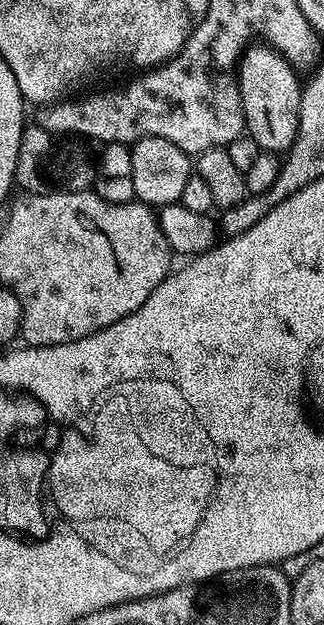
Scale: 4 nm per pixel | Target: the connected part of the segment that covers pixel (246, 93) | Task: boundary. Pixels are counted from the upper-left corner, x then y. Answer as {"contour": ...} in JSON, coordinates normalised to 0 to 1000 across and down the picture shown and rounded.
{"contour":[[[824,72],[790,74],[769,74],[735,102],[753,200],[762,214],[796,226],[806,242],[883,245],[907,232],[907,219],[920,213],[932,133],[914,128],[917,115],[858,83]]]}

